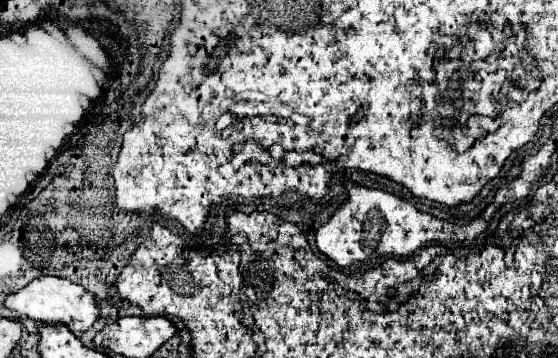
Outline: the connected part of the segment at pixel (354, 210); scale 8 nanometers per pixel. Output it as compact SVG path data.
M347 180L349 188L349 198L345 204L333 214L333 218L323 224L317 230L317 248L333 260L339 268L347 268L355 262L367 262L383 256L411 256L415 250L423 248L425 242L471 242L475 240L481 232L487 230L495 210L499 206L489 206L477 220L461 226L461 224L451 224L445 220L439 220L431 214L419 212L413 204L397 198L395 194L389 192L379 192L363 186L355 186L353 182Z

